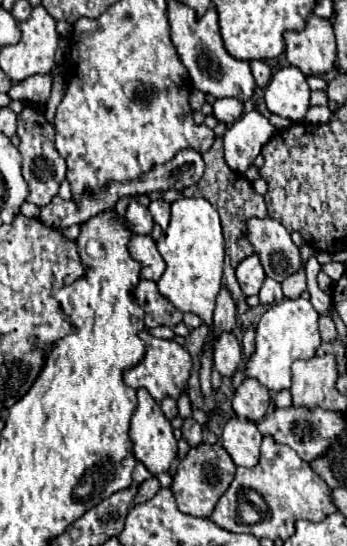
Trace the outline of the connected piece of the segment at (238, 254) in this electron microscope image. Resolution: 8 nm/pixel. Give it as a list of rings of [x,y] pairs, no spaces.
[[[216,137],[213,146],[209,148],[209,152],[203,154],[203,160],[205,160],[205,174],[203,178],[195,184],[195,186],[189,186],[183,190],[185,196],[201,196],[201,198],[207,198],[219,212],[221,216],[221,226],[223,226],[223,236],[225,236],[225,259],[223,267],[223,284],[235,302],[241,302],[245,300],[237,280],[235,280],[235,266],[253,254],[253,248],[251,248],[251,242],[245,238],[245,230],[247,230],[247,220],[249,218],[267,218],[267,212],[265,212],[265,200],[261,194],[257,194],[253,190],[253,186],[249,184],[243,174],[238,172],[231,172],[231,168],[227,168],[225,160],[223,160],[223,140]]]

